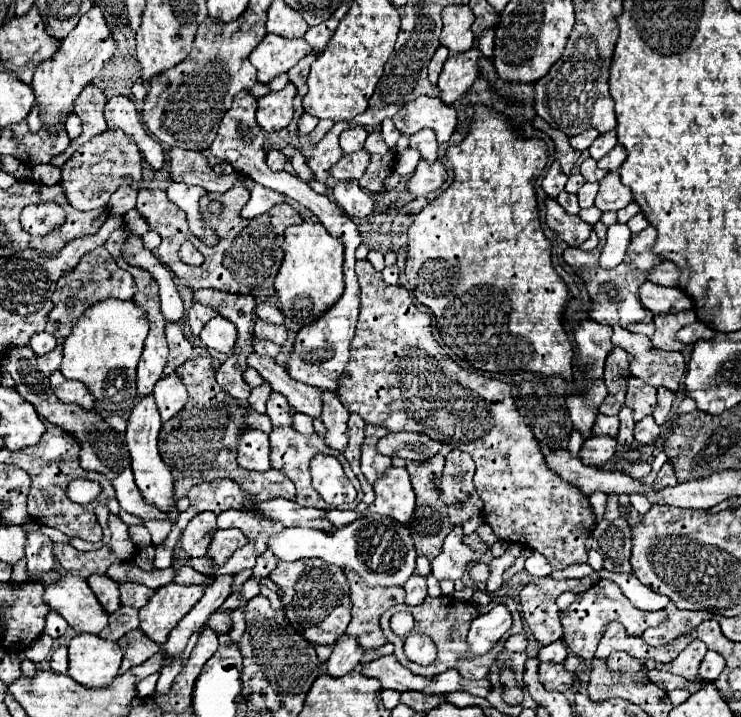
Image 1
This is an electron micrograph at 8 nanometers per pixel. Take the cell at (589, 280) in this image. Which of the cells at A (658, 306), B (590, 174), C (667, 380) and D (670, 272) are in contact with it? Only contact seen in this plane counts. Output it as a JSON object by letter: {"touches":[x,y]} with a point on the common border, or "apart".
{"A":{"touches":[641,301]},"B":"apart","C":{"touches":[619,325]},"D":{"touches":[652,268]}}

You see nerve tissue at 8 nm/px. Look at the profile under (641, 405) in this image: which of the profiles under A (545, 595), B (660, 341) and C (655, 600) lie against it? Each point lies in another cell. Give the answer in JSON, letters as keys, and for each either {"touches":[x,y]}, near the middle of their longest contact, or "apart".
{"A":"apart","B":"apart","C":"apart"}

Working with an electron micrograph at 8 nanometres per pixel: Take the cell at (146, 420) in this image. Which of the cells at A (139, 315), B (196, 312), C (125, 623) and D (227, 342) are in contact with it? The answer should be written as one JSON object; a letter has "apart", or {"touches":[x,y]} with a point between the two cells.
{"A":{"touches":[133,407]},"B":"apart","C":"apart","D":"apart"}

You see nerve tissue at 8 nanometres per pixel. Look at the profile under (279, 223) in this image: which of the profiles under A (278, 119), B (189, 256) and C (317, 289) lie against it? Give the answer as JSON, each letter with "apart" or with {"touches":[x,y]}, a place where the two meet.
{"A":"apart","B":{"touches":[197,249]},"C":{"touches":[283,253]}}

